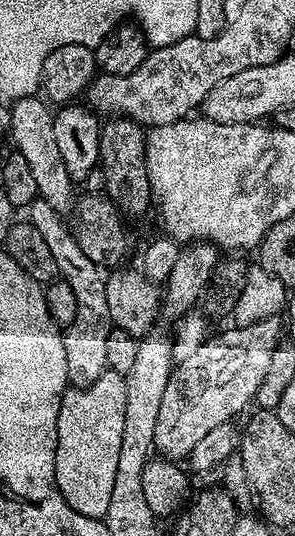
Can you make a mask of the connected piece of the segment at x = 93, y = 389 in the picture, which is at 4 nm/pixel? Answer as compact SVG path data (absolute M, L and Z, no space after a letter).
M107 368L94 383L65 390L58 413L55 482L66 503L80 515L101 520L110 505L125 421L126 381L123 373Z

